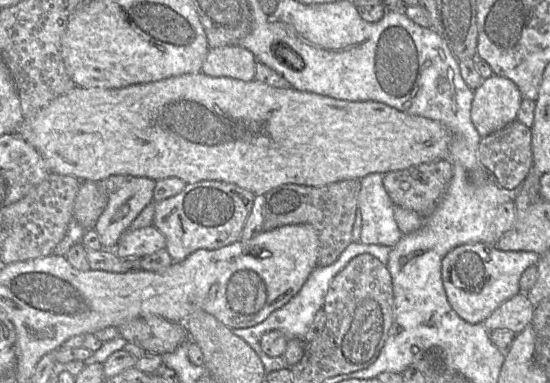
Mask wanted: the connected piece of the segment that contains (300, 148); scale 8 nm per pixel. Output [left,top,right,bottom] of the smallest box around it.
[16,72,451,196]

